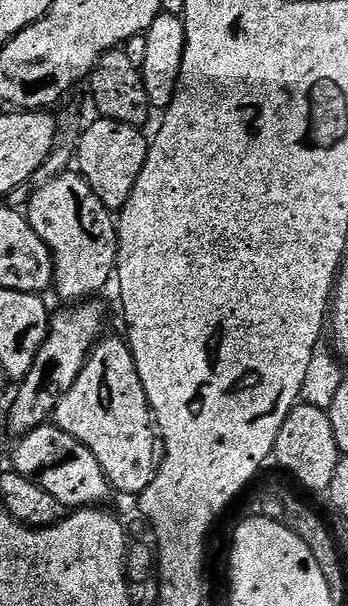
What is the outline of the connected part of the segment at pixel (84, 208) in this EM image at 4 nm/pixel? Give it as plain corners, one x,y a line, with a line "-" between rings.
66,172
59,175
57,178
50,181
49,184
44,184
43,188
39,188
34,192
34,195
31,196
31,200
27,207
27,217
31,228
38,233
38,236
46,242
50,247
53,254
53,266
56,270
55,277
55,291
61,298
66,298
66,303
73,304
78,300
84,299
86,296
97,296
101,289
105,285
110,285
111,279
114,277
116,268
117,268
117,224
114,218
114,215
106,208
103,204
103,200
99,200
99,196
95,196
93,189
87,184
87,180
81,177
80,173
77,172

